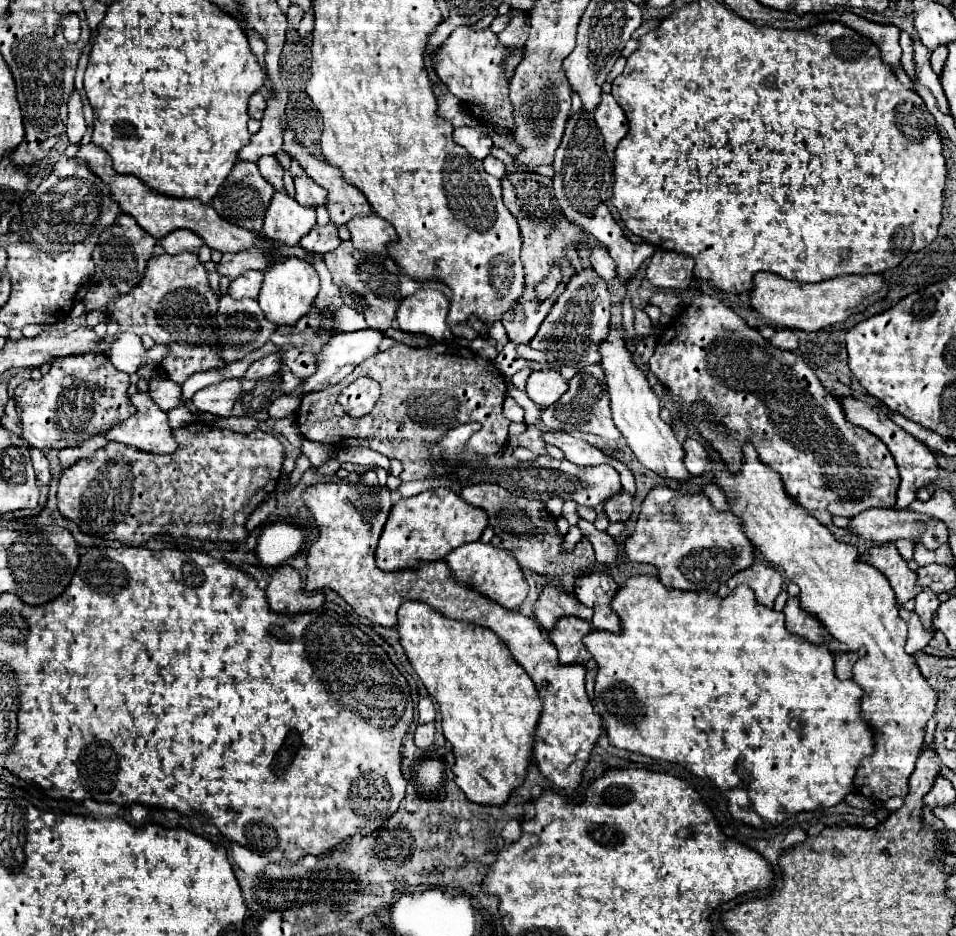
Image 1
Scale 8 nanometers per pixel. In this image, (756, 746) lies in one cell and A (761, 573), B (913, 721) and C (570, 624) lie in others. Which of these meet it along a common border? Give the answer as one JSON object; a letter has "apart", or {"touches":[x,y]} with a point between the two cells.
{"A":{"touches":[754,594]},"B":{"touches":[868,725]},"C":{"touches":[592,659]}}

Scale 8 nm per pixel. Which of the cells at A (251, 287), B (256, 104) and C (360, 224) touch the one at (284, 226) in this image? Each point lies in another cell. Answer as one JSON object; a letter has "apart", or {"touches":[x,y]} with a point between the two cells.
{"A":"apart","B":"apart","C":"apart"}

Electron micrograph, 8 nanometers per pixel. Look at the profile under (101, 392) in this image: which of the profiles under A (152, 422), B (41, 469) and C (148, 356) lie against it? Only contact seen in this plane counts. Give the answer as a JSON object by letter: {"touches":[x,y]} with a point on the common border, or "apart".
{"A":{"touches":[127,417]},"B":{"touches":[38,450]},"C":{"touches":[115,365]}}

